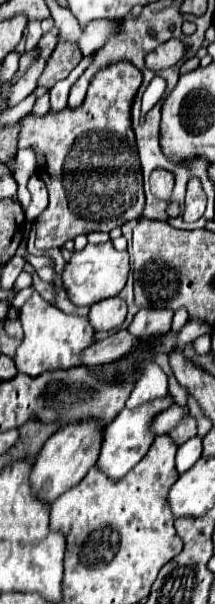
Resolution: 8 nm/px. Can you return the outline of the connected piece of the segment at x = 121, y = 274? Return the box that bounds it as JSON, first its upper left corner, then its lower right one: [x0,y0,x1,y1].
[62,242,130,306]

